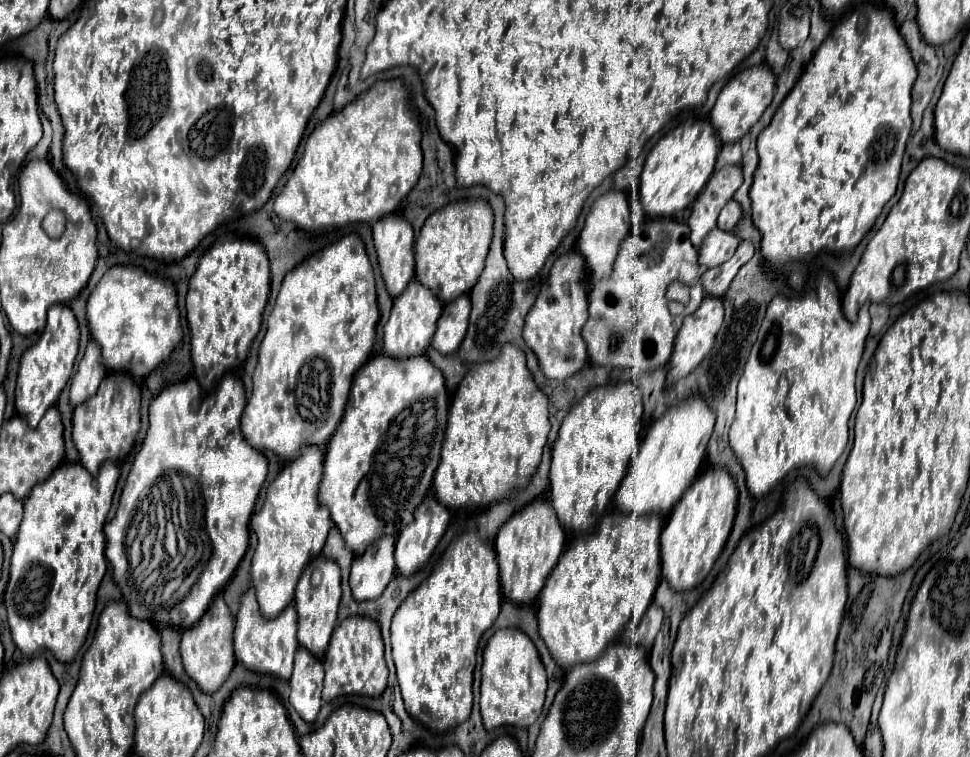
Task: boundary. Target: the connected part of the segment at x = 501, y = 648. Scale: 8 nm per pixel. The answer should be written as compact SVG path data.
M513 627L495 631L483 651L481 669L481 715L485 729L493 731L501 725L533 725L543 711L545 691L547 673L531 639L523 631Z

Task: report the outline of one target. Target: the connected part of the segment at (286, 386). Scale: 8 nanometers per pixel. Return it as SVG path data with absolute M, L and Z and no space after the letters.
M357 235L343 237L289 271L267 319L267 333L259 347L259 361L253 373L253 393L241 417L241 433L247 443L261 451L269 449L285 461L299 457L305 445L327 445L343 419L353 375L371 355L377 321L379 307L373 269L365 245Z

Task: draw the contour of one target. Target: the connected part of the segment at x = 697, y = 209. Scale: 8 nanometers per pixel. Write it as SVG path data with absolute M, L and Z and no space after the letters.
M729 165L721 171L713 173L709 183L703 187L699 197L691 207L691 215L687 225L691 229L691 243L699 249L703 239L709 231L717 227L717 217L723 205L733 197L733 193L743 183L743 169L741 165Z

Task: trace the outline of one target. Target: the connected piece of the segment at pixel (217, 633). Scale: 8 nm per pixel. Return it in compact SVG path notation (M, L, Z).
M215 597L215 601L209 605L207 613L203 615L203 621L199 625L193 625L183 633L181 639L181 657L185 671L189 677L199 685L203 693L215 693L219 685L223 685L235 667L235 651L233 651L233 629L235 629L235 617L231 615L227 603L223 597Z

